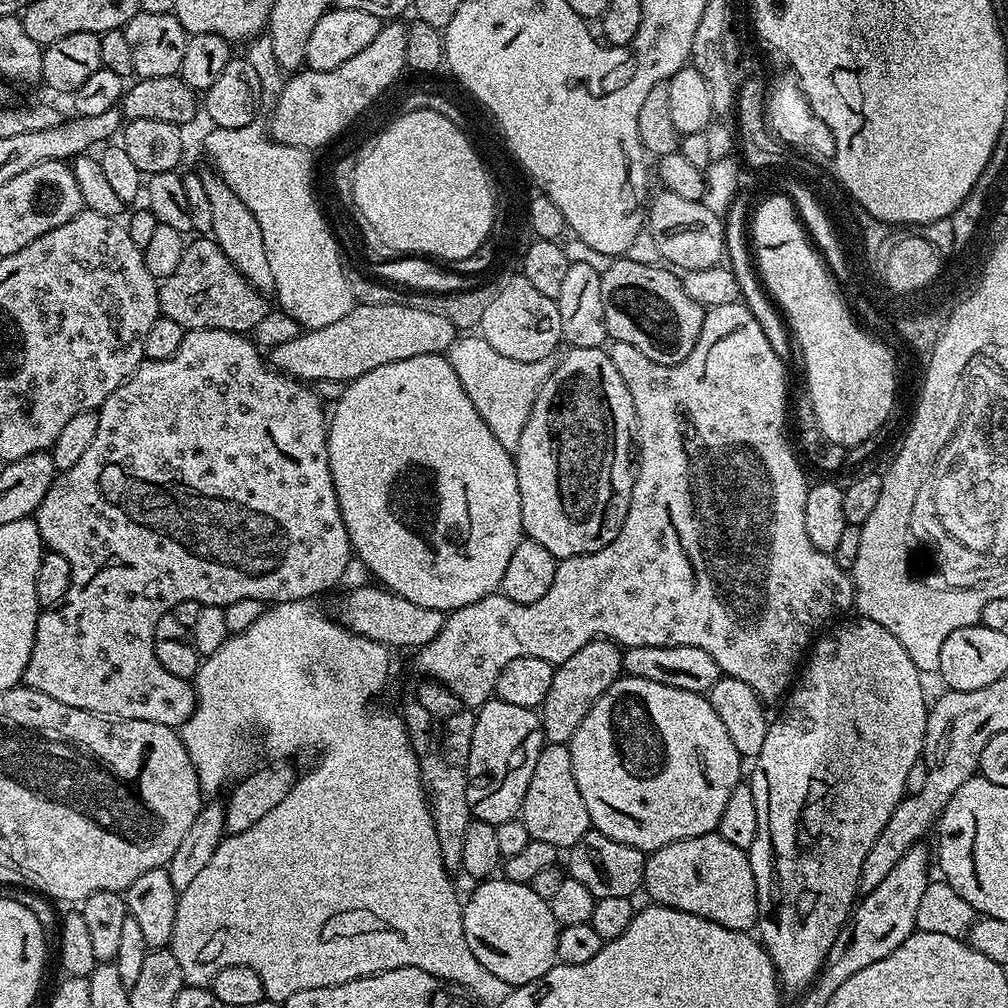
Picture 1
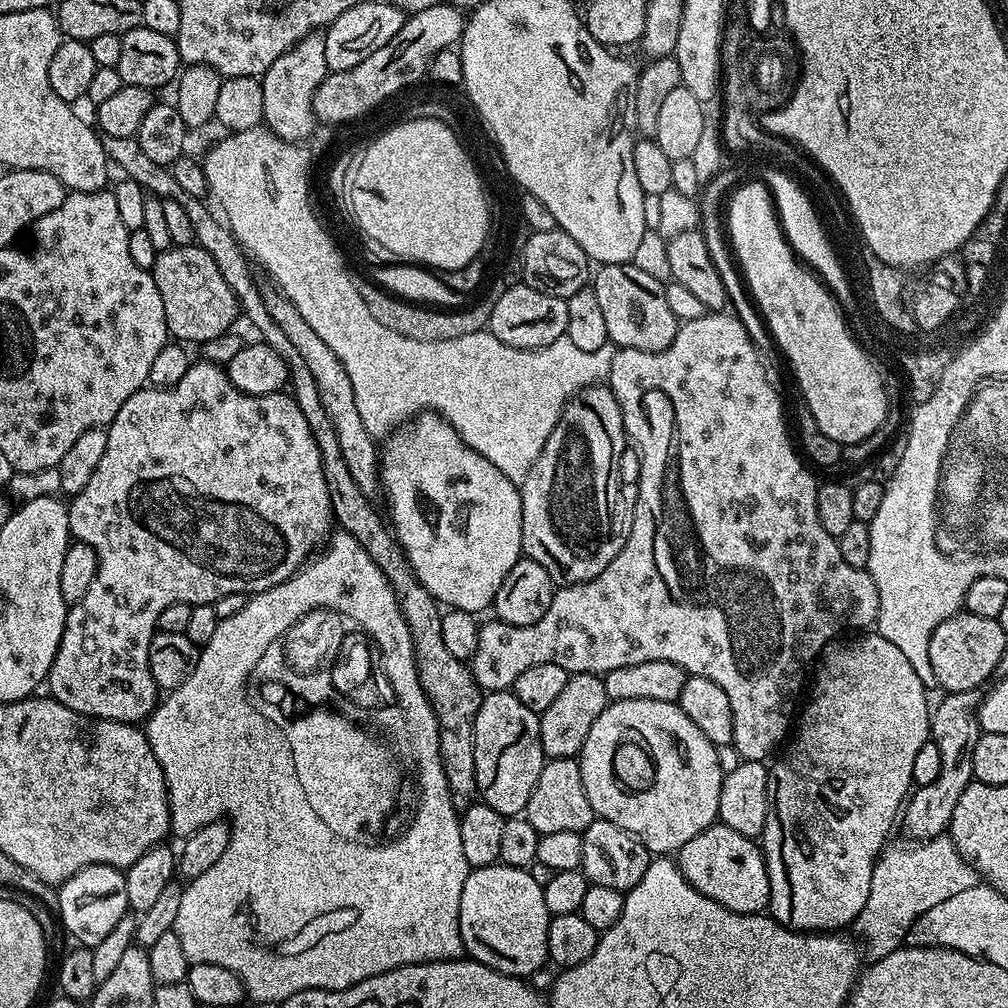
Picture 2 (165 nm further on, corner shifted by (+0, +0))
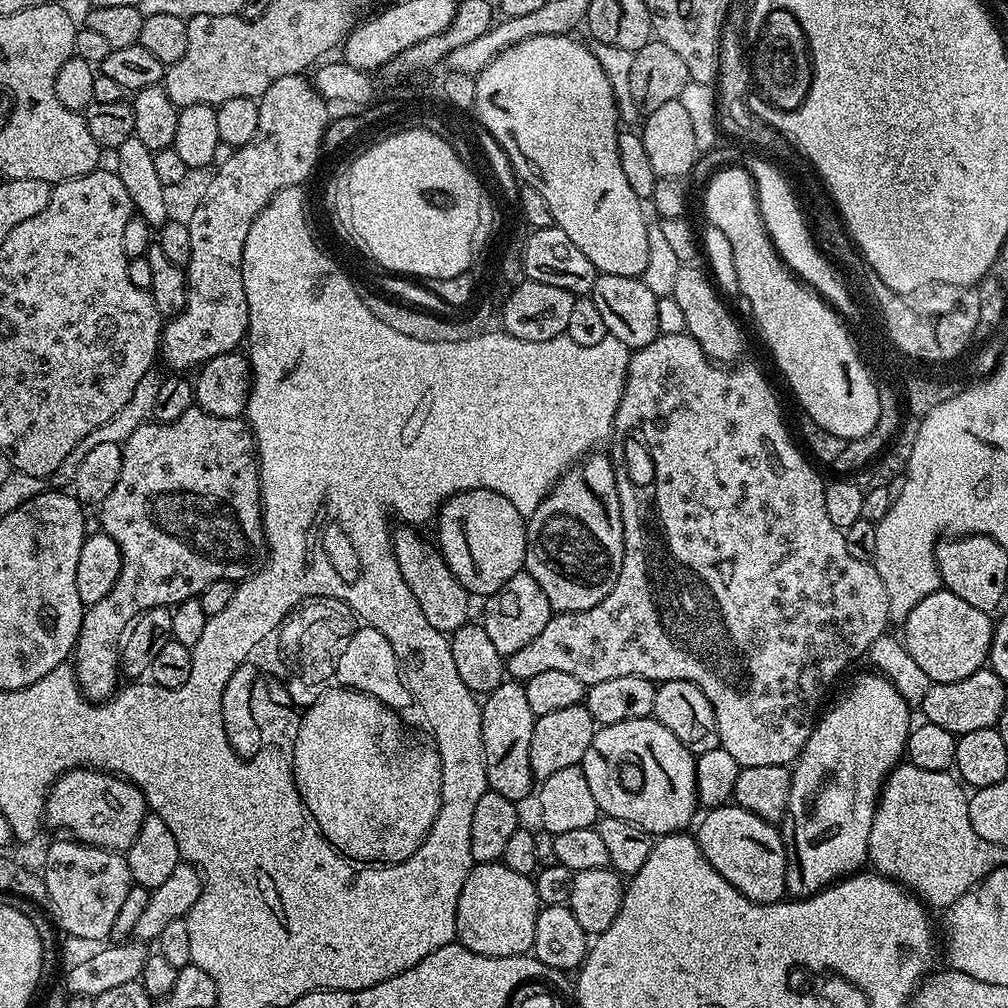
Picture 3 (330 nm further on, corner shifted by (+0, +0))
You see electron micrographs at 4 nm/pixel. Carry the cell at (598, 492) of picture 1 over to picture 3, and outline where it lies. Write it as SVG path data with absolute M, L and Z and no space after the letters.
M596 450L583 457L579 467L561 476L548 496L542 498L538 510L527 517L526 523L528 541L524 568L534 578L534 582L542 586L542 594L546 594L546 602L550 602L553 613L590 610L598 606L598 602L602 602L610 590L614 590L614 582L618 582L624 557L624 523L611 455L604 453L603 456L600 450Z

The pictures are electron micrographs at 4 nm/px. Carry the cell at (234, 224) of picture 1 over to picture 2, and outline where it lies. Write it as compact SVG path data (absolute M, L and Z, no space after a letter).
M264 286L260 292L273 321L282 328L286 337L290 338L299 354L302 354L307 369L314 376L323 408L326 409L330 422L334 422L334 434L338 434L338 446L342 446L342 458L346 458L346 466L353 475L354 482L358 482L362 494L370 498L375 497L375 492L377 495L381 491L378 444L366 430L362 414L358 414L358 402L354 402L354 386L350 386L350 374L346 374L346 366L338 358L338 354L334 354L334 350L330 350L330 346L326 346L326 342L322 342L322 338L318 338L318 334L314 334L310 326L306 326L306 318L298 314L296 307L284 297L279 288Z

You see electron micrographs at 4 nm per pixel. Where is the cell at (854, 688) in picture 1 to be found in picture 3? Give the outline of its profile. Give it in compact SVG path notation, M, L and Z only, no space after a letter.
M868 670L865 676L856 676L852 680L852 688L848 688L836 701L833 702L832 708L825 707L819 713L818 719L812 725L812 733L806 742L806 746L800 751L794 763L791 765L792 785L790 786L790 798L788 799L788 812L782 821L782 835L784 837L784 849L786 850L786 886L785 893L792 898L803 898L812 896L815 892L820 892L823 888L829 888L836 881L844 879L846 876L853 875L865 867L868 858L868 839L876 806L880 798L880 789L884 786L884 780L888 773L901 763L908 746L908 733L913 727L914 719L908 711L910 705L898 694L894 685L886 677L877 674L875 671Z

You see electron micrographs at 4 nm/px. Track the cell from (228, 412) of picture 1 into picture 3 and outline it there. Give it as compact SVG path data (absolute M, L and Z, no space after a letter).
M194 406L190 410L186 410L186 414L182 414L182 418L172 420L168 424L149 422L138 426L134 430L134 434L130 435L130 438L123 443L122 447L121 473L118 474L116 485L110 490L109 496L99 505L98 511L100 511L99 527L107 536L114 538L114 542L118 542L124 565L118 574L118 582L114 582L110 594L106 594L106 598L102 598L102 602L94 602L85 607L82 626L74 649L76 683L80 686L80 693L93 702L107 702L116 695L118 685L121 683L119 680L122 680L122 665L120 663L122 641L141 612L151 608L175 606L184 600L199 597L200 592L206 590L206 586L210 586L210 582L247 580L249 576L255 576L260 571L266 559L264 510L260 503L260 466L256 463L256 440L252 436L252 430L248 426L247 419L239 416L218 418L214 414L203 412L200 407Z

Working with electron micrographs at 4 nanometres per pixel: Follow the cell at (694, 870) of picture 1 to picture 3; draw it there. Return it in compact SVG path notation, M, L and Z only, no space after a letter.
M734 802L718 804L707 809L704 817L699 817L694 828L694 835L706 862L730 882L746 898L750 898L756 904L779 904L785 899L786 893L786 850L784 849L784 837L777 825L758 818L758 814L750 814L750 810L738 807Z

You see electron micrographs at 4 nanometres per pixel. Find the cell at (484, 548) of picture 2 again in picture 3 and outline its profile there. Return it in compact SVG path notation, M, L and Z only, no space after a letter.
M490 490L459 492L441 506L434 527L446 566L450 566L454 578L473 597L493 596L524 568L528 541L526 518L502 494Z

